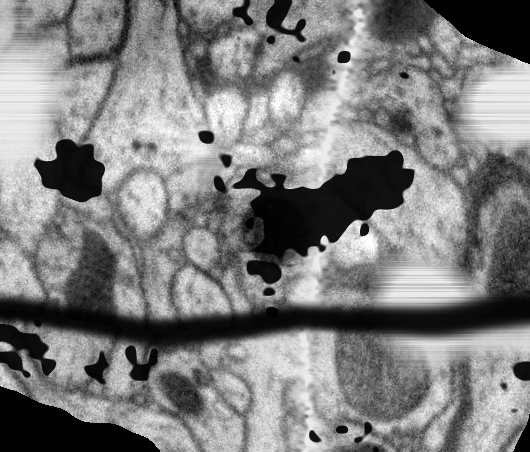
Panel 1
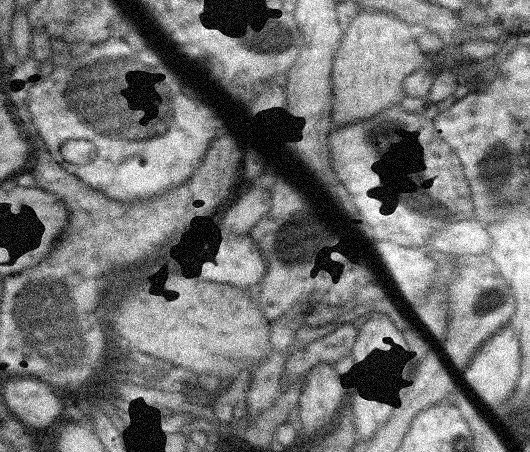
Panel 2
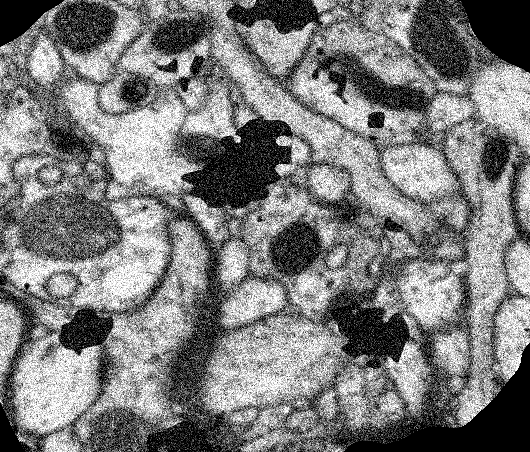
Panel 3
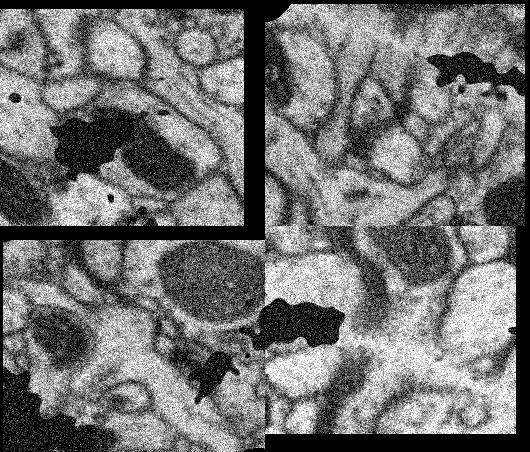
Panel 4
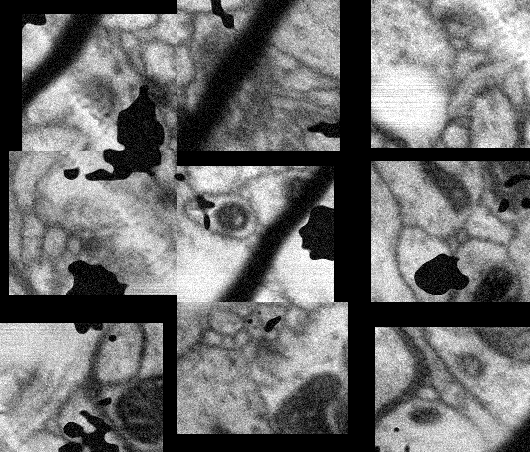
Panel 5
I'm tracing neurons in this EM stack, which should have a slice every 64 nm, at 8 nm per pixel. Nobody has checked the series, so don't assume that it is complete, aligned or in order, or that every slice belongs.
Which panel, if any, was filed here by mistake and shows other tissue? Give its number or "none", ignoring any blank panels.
none

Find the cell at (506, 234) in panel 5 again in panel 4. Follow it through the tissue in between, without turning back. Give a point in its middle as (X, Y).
(64, 95)

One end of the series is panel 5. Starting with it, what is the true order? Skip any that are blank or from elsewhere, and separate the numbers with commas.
5, 3, 2, 4, 1

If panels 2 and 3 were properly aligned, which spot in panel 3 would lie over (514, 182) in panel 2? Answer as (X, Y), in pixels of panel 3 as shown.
(454, 36)

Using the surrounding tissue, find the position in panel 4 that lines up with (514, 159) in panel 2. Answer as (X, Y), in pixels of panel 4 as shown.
(44, 191)

